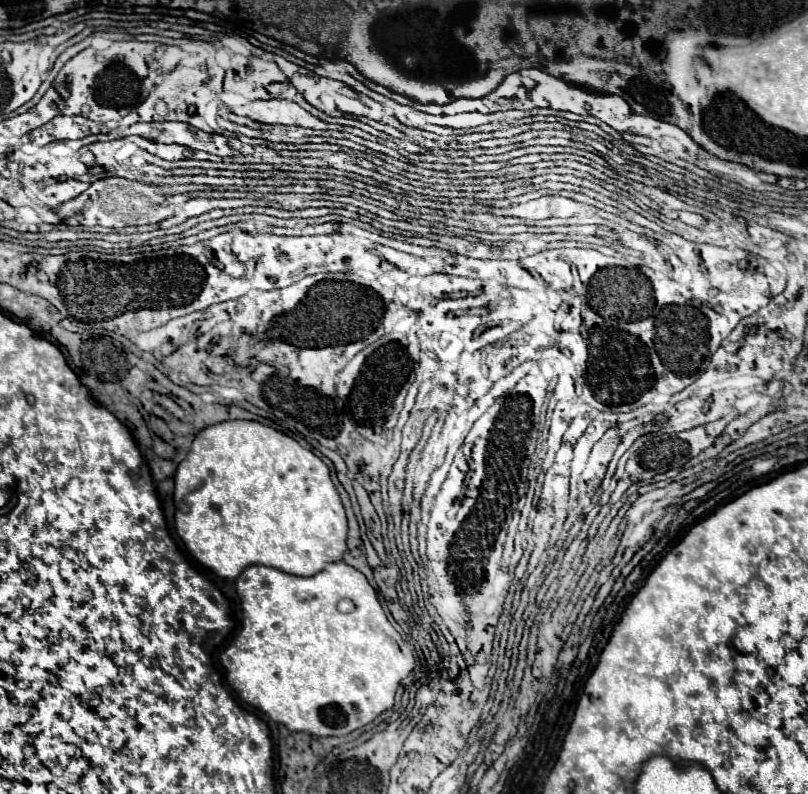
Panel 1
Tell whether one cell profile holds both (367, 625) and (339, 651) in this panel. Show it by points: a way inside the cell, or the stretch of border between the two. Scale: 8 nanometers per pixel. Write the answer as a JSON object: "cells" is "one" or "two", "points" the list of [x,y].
{"cells":"one","points":[[359,640]]}

